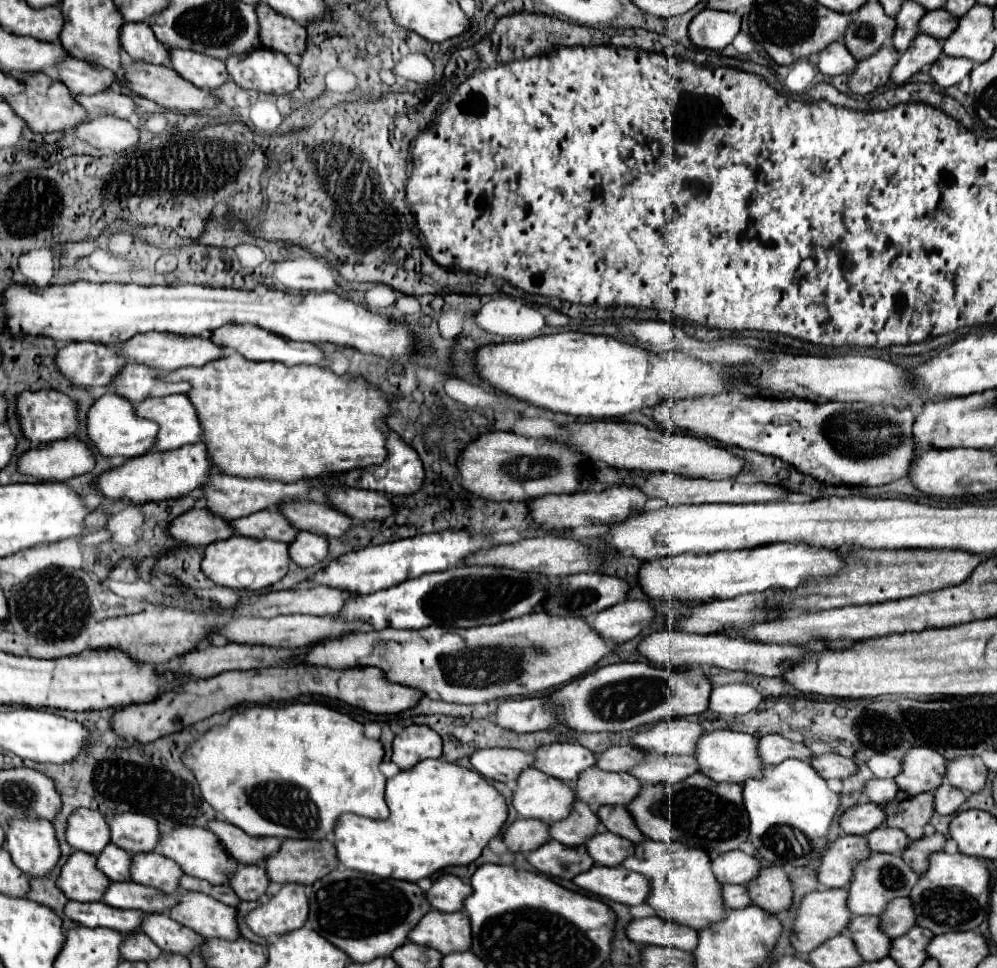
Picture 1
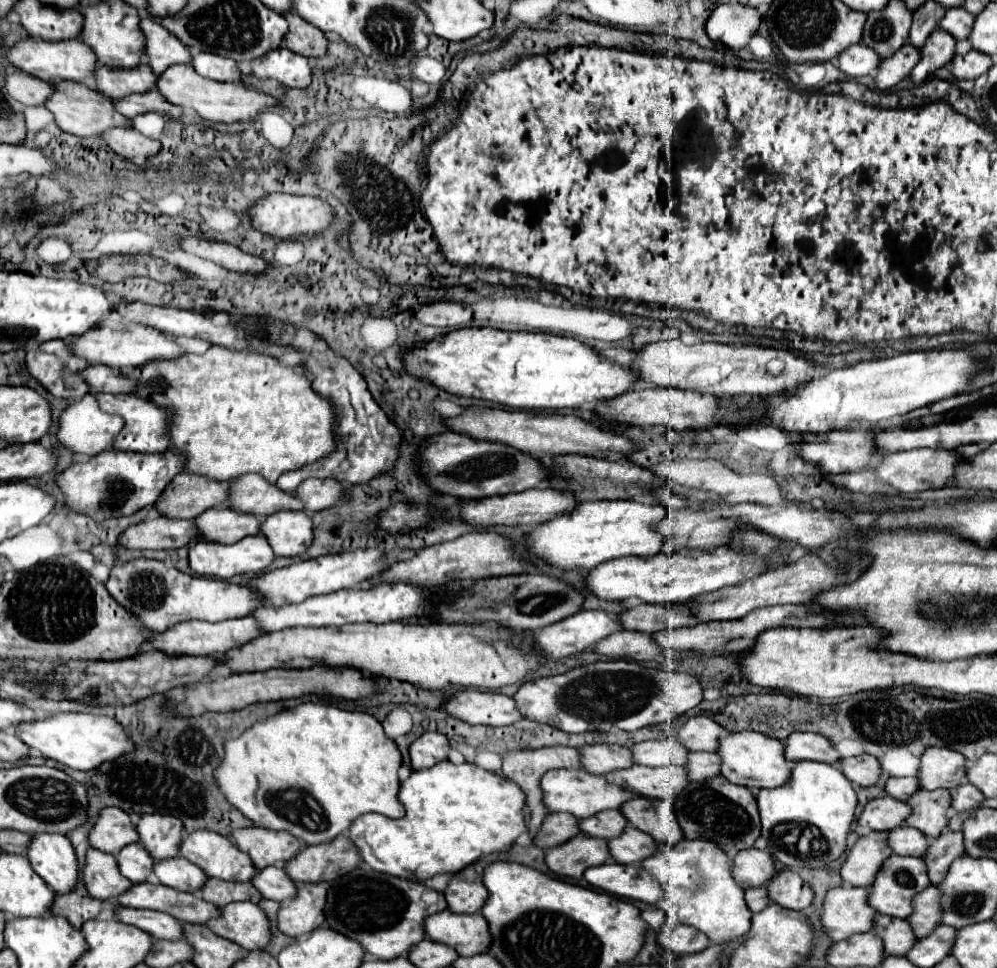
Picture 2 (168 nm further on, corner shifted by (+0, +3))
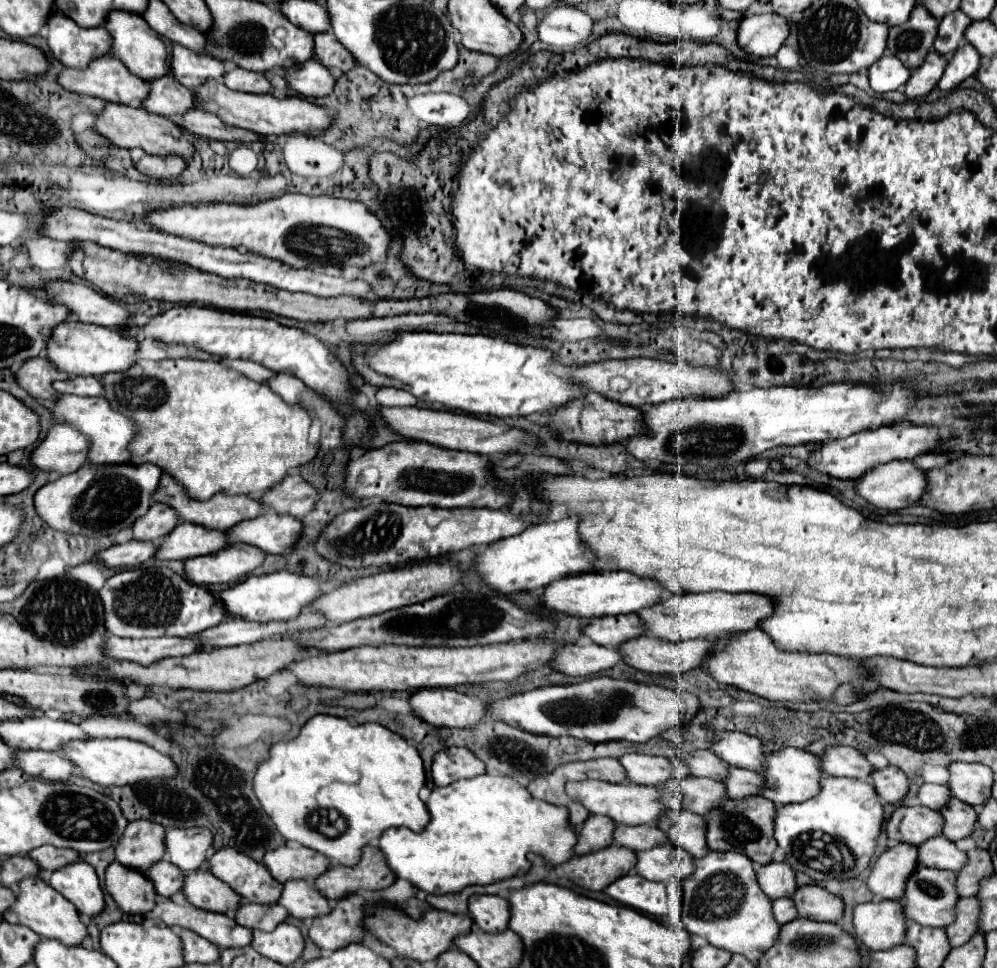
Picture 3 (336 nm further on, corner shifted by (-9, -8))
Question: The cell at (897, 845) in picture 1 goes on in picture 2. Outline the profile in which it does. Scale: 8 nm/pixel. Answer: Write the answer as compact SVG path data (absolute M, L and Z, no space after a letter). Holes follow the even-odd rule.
M901 825L899 829L889 831L887 843L889 843L891 851L897 853L897 855L923 857L925 849L929 845L929 839L921 831L913 829L913 827L907 827L907 825Z

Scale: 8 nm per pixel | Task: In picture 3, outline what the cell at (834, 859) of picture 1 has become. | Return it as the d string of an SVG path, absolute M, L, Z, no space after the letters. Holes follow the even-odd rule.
M898 844L888 848L876 860L868 878L872 894L888 900L904 900L904 880L912 876L918 866L918 848L912 844Z

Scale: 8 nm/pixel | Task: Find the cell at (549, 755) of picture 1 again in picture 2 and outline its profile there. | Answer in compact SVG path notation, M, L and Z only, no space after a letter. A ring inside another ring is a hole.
M583 745L581 753L581 769L593 775L603 775L615 769L631 767L631 751L619 745Z

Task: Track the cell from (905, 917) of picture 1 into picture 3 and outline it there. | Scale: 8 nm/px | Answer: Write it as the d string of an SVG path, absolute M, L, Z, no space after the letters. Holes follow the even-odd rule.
M960 898L956 906L956 922L946 928L952 946L964 946L976 934L976 920L980 916L980 900Z

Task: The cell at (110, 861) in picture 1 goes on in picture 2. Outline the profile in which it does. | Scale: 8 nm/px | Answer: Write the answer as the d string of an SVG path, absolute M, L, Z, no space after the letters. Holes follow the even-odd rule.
M131 843L119 851L117 863L123 877L127 877L131 883L141 883L147 879L147 875L151 875L153 857L149 857L149 853L141 849L141 845Z

